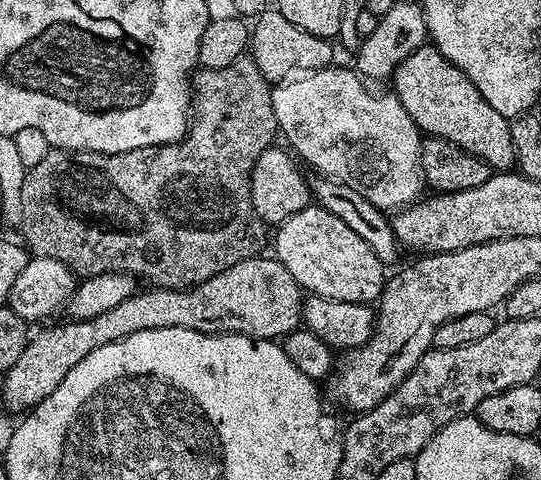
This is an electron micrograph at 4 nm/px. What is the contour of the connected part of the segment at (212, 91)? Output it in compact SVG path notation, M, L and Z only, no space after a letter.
M241 57L238 61L234 61L234 65L226 65L226 69L200 69L193 74L192 77L192 105L190 108L190 130L187 135L178 143L167 143L161 147L147 147L146 149L130 149L126 153L94 153L93 151L61 151L59 149L49 149L46 157L42 157L42 161L38 161L38 165L27 168L24 180L22 181L22 213L20 214L20 222L18 230L21 231L23 242L26 244L29 252L36 257L50 257L54 261L62 261L62 265L69 267L77 276L87 277L90 275L98 275L100 273L126 273L127 275L135 275L137 280L146 282L145 284L155 287L165 287L166 289L174 289L175 291L187 291L189 287L197 287L206 281L210 281L210 277L214 277L218 273L222 273L226 269L230 269L230 265L238 265L238 261L246 261L247 259L257 258L261 254L260 251L264 247L264 242L269 242L270 227L269 224L262 221L262 217L258 217L258 213L252 204L252 170L258 161L258 157L267 147L273 146L274 140L277 138L278 128L276 126L276 118L274 117L274 105L272 104L272 87L267 79L262 77L262 73L258 69L258 65L251 57Z

